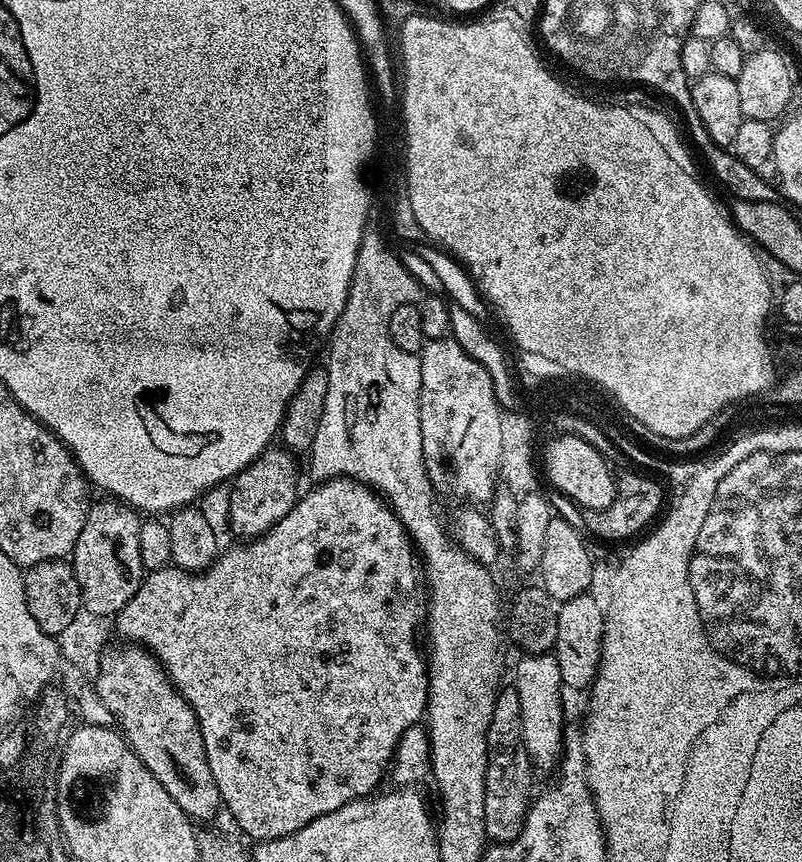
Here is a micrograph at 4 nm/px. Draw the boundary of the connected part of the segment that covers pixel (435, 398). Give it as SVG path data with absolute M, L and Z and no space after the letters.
M445 338L443 340L430 340L425 343L424 347L420 349L419 353L420 365L422 366L422 386L420 387L420 425L422 426L422 454L424 455L424 462L428 466L428 480L432 484L433 493L439 494L440 492L444 496L453 496L456 500L464 500L460 502L467 502L472 506L484 506L491 501L492 497L496 495L498 491L498 481L500 480L500 475L495 473L496 471L496 462L499 460L499 454L502 449L500 442L500 425L496 421L496 412L493 407L493 403L496 400L496 391L494 390L494 386L492 385L492 379L490 378L490 374L486 374L486 370L482 370L482 366L478 362L474 362L474 358L470 358L470 354L466 354L466 350L462 350L462 346L458 346L458 342L451 338Z

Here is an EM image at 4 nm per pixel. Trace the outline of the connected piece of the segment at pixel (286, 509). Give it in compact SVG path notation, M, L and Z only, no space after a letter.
M269 446L265 448L264 453L260 455L259 458L245 466L242 471L234 477L230 484L230 522L228 523L228 527L231 535L236 535L236 538L255 538L261 536L263 532L269 532L275 524L282 522L282 518L286 518L286 514L290 514L290 510L296 505L298 496L298 491L296 492L296 460L297 457L289 452L287 448L283 446Z

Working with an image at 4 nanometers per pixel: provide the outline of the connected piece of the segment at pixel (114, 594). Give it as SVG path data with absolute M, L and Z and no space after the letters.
M100 498L86 514L86 526L70 557L80 587L81 607L103 618L113 617L124 608L141 584L146 569L140 556L141 517L115 498Z

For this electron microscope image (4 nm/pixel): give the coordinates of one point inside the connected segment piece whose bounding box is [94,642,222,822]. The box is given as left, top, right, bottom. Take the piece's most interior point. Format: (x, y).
(160, 727)

